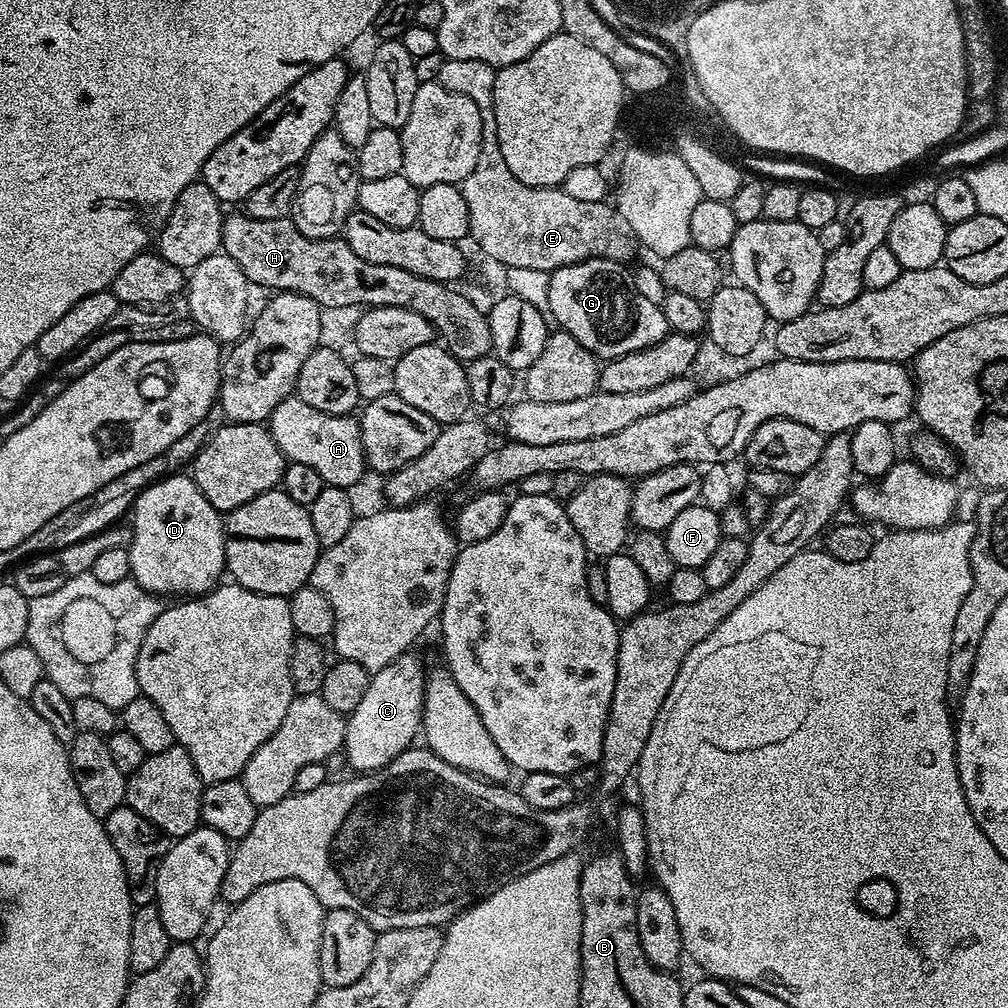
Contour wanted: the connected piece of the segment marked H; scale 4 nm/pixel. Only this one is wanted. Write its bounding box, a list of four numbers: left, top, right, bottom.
[220,210,492,362]

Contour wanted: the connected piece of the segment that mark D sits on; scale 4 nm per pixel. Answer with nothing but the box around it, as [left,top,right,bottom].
[127,474,226,598]

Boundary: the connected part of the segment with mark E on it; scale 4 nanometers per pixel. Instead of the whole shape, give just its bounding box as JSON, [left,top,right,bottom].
[438,58,638,274]

